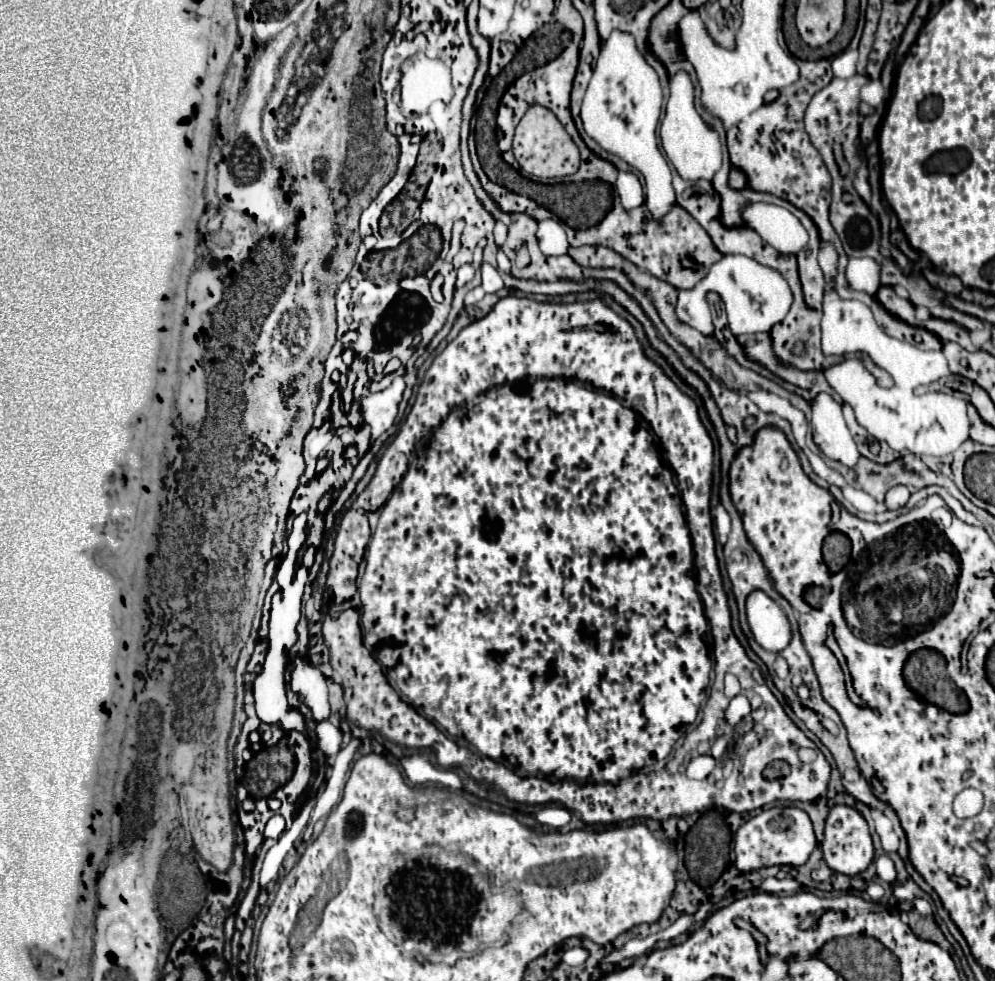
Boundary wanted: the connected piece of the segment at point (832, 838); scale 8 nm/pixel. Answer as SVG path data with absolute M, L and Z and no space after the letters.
M835 805L825 821L825 839L821 843L825 863L843 875L857 875L865 871L873 863L873 841L869 835L867 821L859 811L849 805Z

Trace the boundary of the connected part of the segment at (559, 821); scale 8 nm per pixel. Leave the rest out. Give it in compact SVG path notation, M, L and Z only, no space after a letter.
M545 805L545 809L541 811L537 811L534 814L534 818L541 823L541 825L545 825L545 827L561 827L561 825L565 825L565 823L569 823L571 821L571 813L565 809L565 807L555 807L555 805Z

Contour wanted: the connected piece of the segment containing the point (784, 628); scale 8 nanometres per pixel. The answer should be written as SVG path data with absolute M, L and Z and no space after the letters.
M751 591L747 595L747 621L755 641L771 651L783 651L791 641L791 627L781 607L763 591Z

